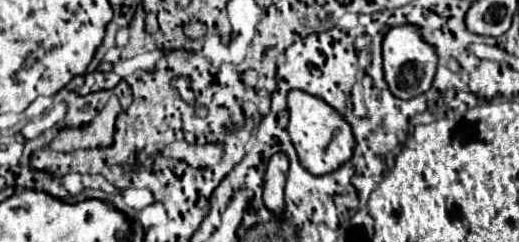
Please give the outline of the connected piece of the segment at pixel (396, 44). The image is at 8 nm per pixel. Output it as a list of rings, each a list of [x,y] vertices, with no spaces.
[[[396,26],[384,36],[384,42],[382,42],[384,80],[396,98],[410,100],[430,90],[432,78],[436,74],[436,62],[438,58],[436,58],[434,48],[422,40],[422,36],[418,34],[414,26]]]

